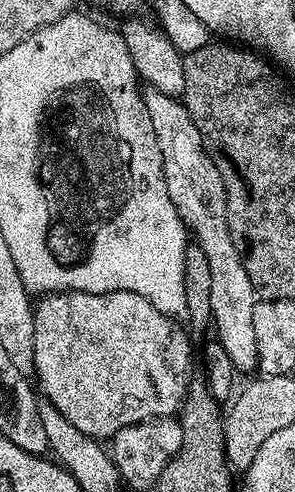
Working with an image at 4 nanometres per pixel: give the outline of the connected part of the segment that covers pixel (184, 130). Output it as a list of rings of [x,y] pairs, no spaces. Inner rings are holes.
[[[147,88],[142,98],[152,119],[152,131],[156,131],[156,143],[162,152],[164,183],[168,183],[168,195],[172,195],[172,203],[186,224],[189,236],[204,251],[208,267],[212,270],[210,311],[212,329],[218,332],[216,340],[223,345],[239,374],[252,371],[250,374],[253,374],[258,369],[256,330],[252,324],[256,290],[252,279],[248,279],[248,271],[244,271],[244,263],[228,231],[224,179],[206,152],[196,123],[178,97]]]

